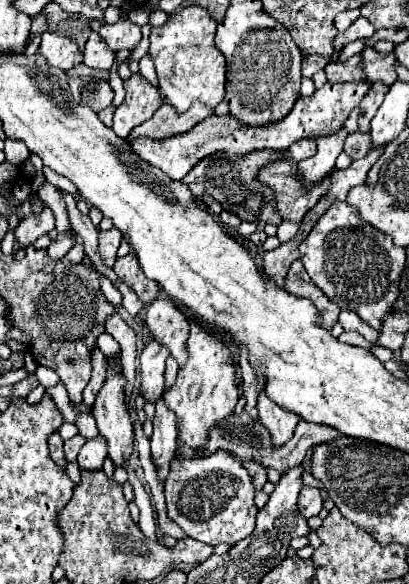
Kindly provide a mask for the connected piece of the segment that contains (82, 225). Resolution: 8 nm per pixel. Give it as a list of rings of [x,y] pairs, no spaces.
[[[63,193],[63,197],[65,197],[67,209],[69,209],[69,221],[71,221],[71,227],[73,227],[73,231],[75,231],[77,235],[83,237],[85,253],[87,253],[87,257],[91,259],[93,267],[95,267],[103,277],[107,277],[113,285],[119,283],[119,277],[115,275],[115,271],[109,269],[109,267],[105,267],[105,263],[101,263],[101,255],[99,255],[99,251],[97,251],[97,233],[99,233],[99,229],[91,223],[91,219],[89,219],[87,215],[79,213],[77,201],[75,201],[75,197],[73,197],[71,193]]]

